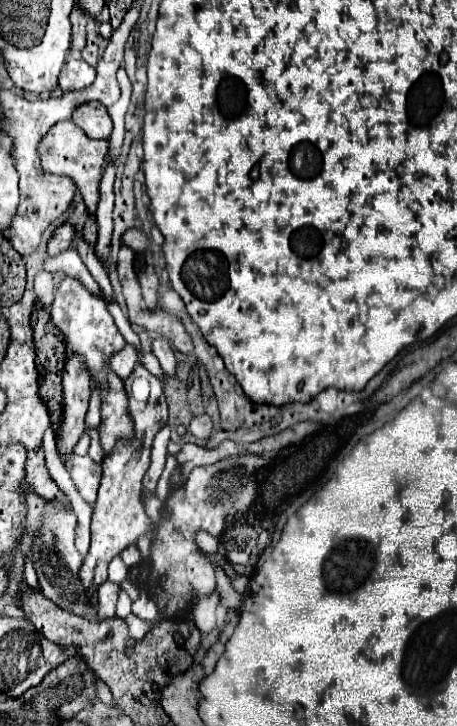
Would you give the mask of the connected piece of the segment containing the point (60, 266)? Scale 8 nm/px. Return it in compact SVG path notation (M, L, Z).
M65 250L61 256L55 256L55 258L49 258L45 260L45 270L49 272L55 272L55 270L63 270L65 276L75 276L79 278L79 282L93 294L97 294L99 298L103 298L103 292L99 288L99 284L93 280L93 276L89 274L89 270L85 268L81 256L75 252L75 250Z

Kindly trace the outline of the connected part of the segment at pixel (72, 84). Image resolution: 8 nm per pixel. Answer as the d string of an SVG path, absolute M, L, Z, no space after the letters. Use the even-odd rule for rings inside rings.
M67 58L65 66L61 68L59 74L59 88L63 92L69 90L83 90L87 86L91 86L95 80L95 68L89 66L85 60L81 58Z

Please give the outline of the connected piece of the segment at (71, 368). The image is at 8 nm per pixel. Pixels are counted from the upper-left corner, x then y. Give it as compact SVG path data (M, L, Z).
M71 356L63 368L63 414L57 430L57 452L63 462L69 460L77 440L85 432L85 414L91 396L91 378L81 364L81 356Z

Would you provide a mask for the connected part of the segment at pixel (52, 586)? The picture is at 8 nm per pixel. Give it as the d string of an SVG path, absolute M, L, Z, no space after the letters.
M47 504L43 508L43 526L41 526L39 534L33 538L31 556L35 562L41 592L47 598L51 598L59 608L69 610L79 616L85 616L89 620L95 620L97 618L97 612L95 612L97 604L89 602L87 592L79 580L79 568L83 564L83 556L77 552L77 548L73 544L75 524L77 524L77 516L73 510L63 510L61 506Z

